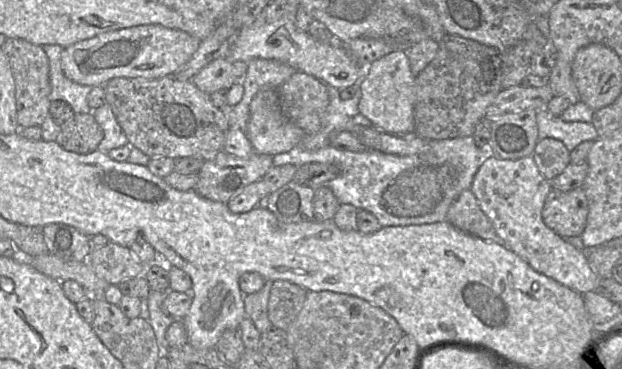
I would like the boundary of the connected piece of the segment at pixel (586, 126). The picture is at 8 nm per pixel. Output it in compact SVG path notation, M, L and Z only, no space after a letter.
M546 109L536 114L538 139L556 139L562 142L571 152L579 144L594 142L599 135L591 123L565 122L560 117L553 116Z

